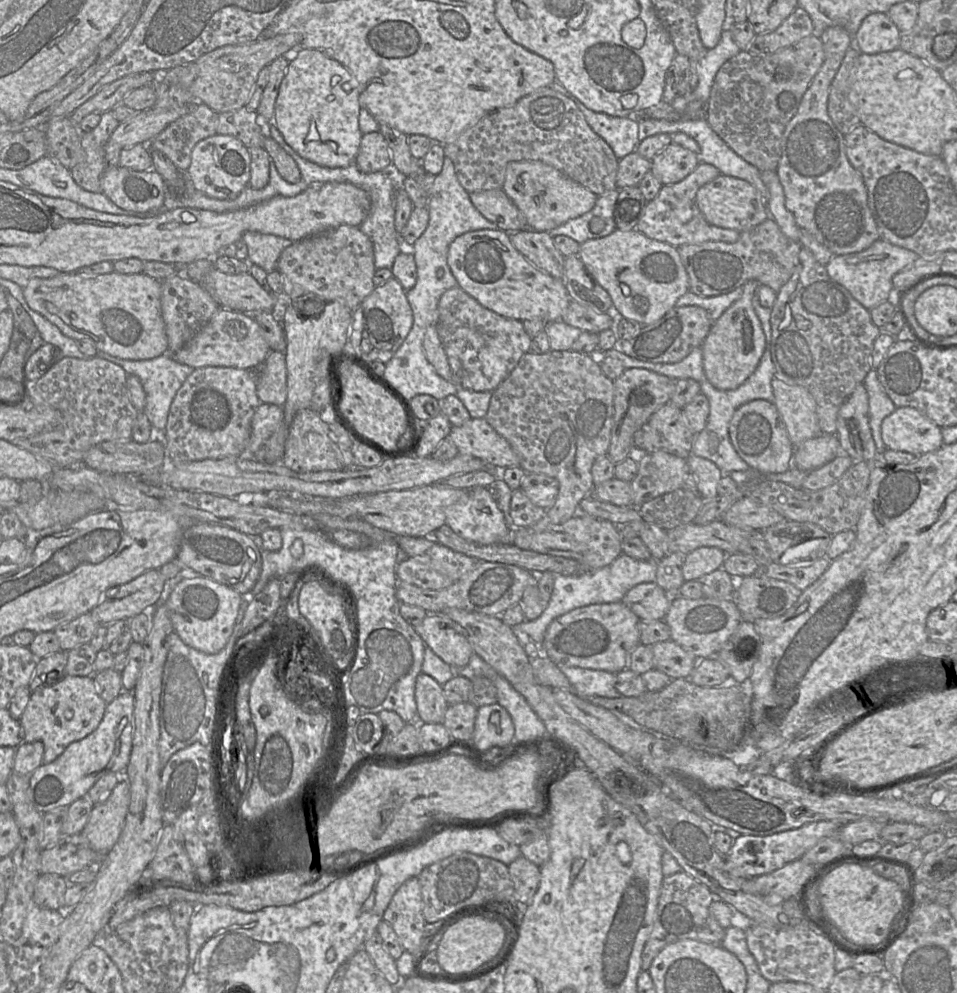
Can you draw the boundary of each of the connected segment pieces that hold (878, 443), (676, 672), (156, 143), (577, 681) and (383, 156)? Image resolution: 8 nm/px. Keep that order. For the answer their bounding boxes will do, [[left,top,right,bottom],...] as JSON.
[[863,369,896,456],[652,640,704,679],[147,101,218,173],[560,666,622,698],[355,131,391,172]]

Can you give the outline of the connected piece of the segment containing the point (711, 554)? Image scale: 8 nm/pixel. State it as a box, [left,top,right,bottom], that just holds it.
[682,547,726,581]

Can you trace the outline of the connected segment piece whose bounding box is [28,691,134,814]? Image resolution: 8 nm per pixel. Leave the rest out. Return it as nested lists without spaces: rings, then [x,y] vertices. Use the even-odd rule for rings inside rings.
[[[122,691],[107,704],[100,724],[92,733],[69,744],[53,762],[39,766],[30,775],[28,789],[28,797],[34,808],[46,814],[60,807],[68,807],[82,798],[101,776],[107,773],[123,776],[132,750],[133,714],[132,691]]]

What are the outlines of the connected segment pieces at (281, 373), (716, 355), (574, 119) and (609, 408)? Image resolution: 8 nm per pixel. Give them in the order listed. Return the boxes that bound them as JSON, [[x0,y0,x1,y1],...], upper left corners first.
[[256,350,287,407],[701,280,765,390],[443,88,619,196],[486,350,614,532]]

